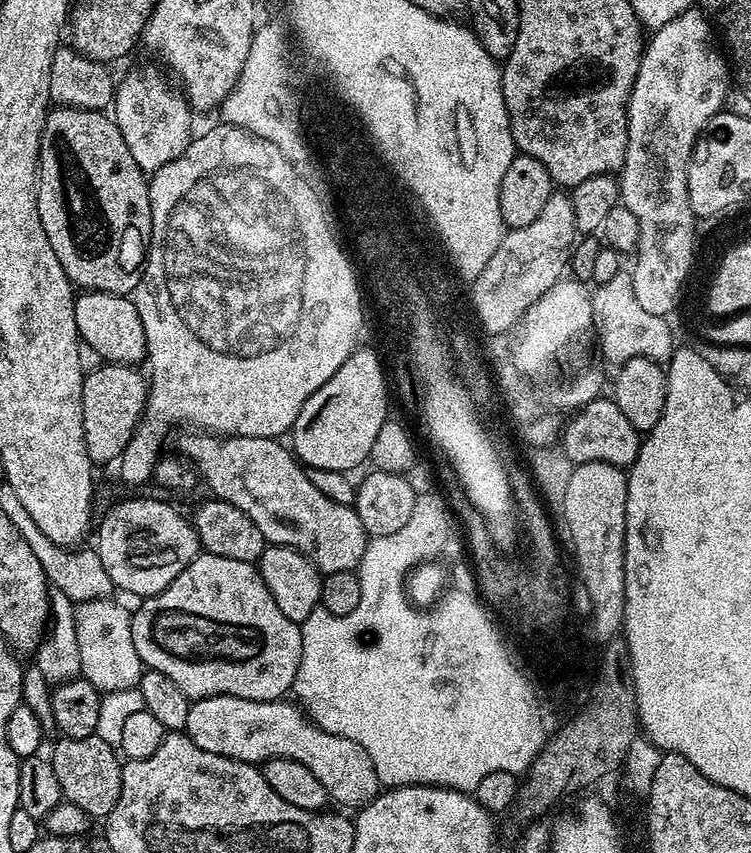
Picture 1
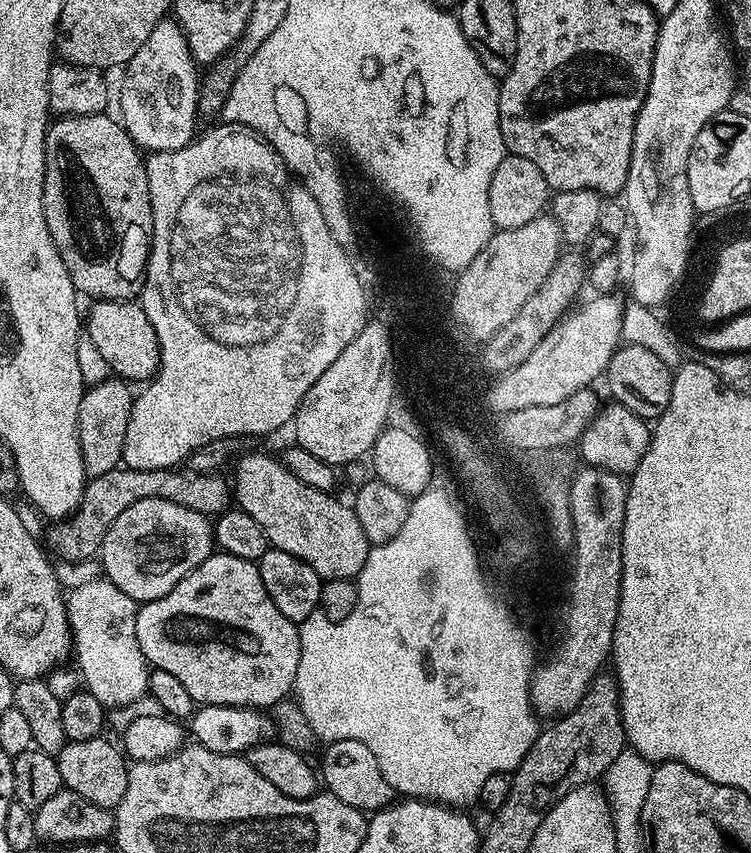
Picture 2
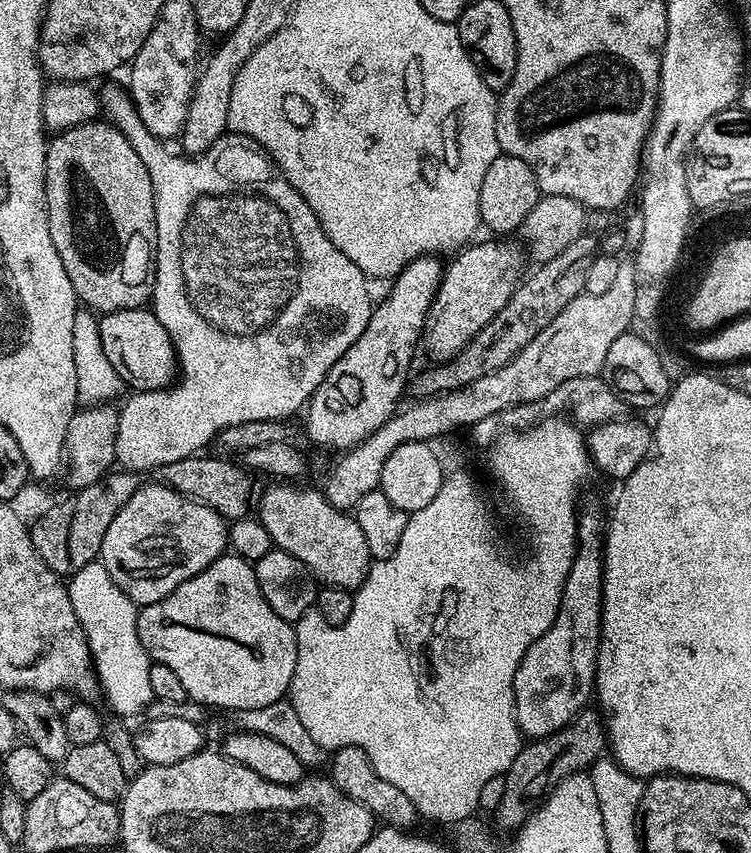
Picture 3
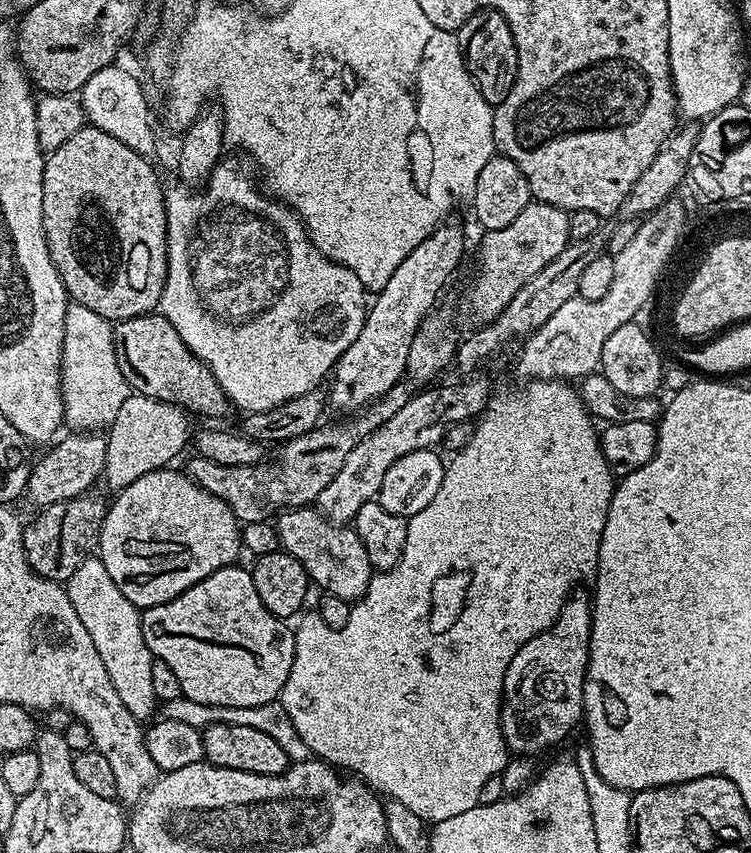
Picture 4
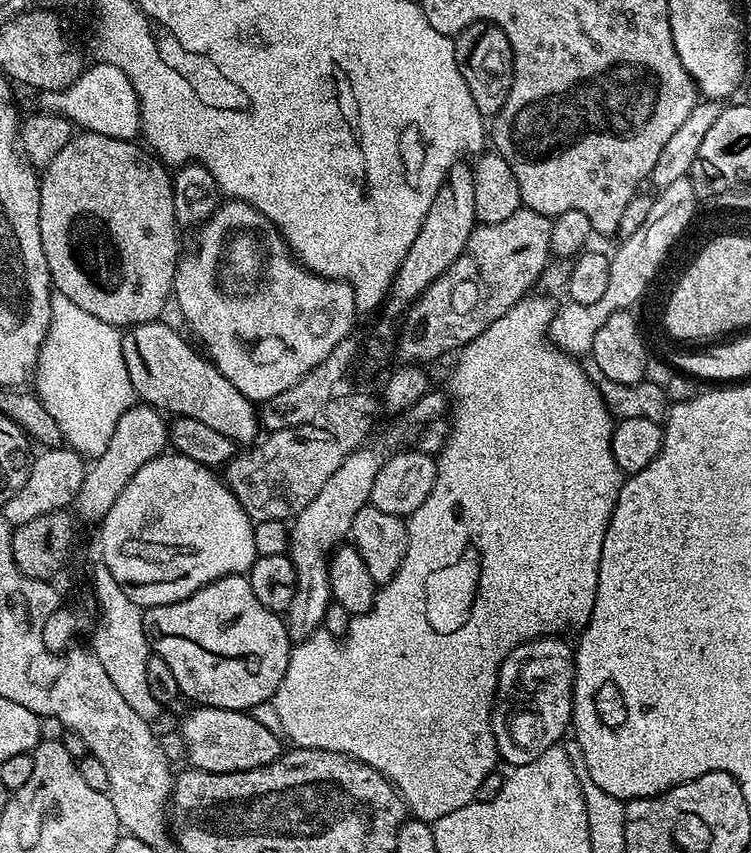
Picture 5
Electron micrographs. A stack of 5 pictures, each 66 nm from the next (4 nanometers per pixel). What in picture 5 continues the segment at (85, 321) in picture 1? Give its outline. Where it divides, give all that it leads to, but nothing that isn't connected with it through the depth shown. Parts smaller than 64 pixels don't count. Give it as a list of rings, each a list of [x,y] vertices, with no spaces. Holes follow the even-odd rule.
[[[163,319],[151,320],[149,324],[139,324],[124,336],[126,374],[130,374],[130,382],[134,386],[137,397],[157,410],[172,412],[173,417],[198,418],[198,422],[206,422],[206,426],[218,430],[218,434],[226,434],[226,438],[233,440],[237,446],[251,445],[262,432],[257,405],[250,398],[246,398],[246,394],[242,394],[242,390],[238,390],[238,386],[234,386],[230,378],[222,375],[207,355],[199,356],[184,341],[182,333],[175,332],[170,325],[164,323]]]

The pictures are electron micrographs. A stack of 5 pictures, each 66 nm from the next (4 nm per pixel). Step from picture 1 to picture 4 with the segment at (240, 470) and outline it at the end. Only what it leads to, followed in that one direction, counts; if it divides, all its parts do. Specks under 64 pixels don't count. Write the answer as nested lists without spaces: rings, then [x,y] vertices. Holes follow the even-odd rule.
[[[312,506],[289,508],[279,513],[274,523],[280,536],[281,549],[302,562],[309,581],[315,587],[317,584],[321,593],[349,602],[360,600],[366,594],[374,569],[355,527],[333,523]]]

